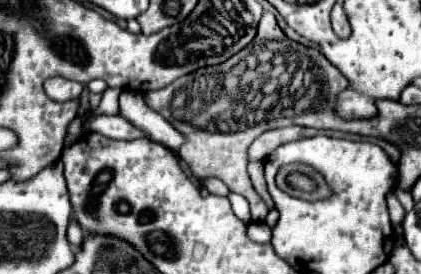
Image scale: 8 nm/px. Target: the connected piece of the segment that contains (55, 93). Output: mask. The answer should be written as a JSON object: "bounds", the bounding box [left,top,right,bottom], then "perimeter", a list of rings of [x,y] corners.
{"bounds":[44,76,82,102],"perimeter":[[[54,76],[54,78],[48,78],[44,82],[44,90],[46,90],[46,94],[52,100],[56,100],[56,102],[68,102],[68,100],[76,100],[80,96],[82,84],[66,80],[66,78],[60,78],[60,76]]]}

